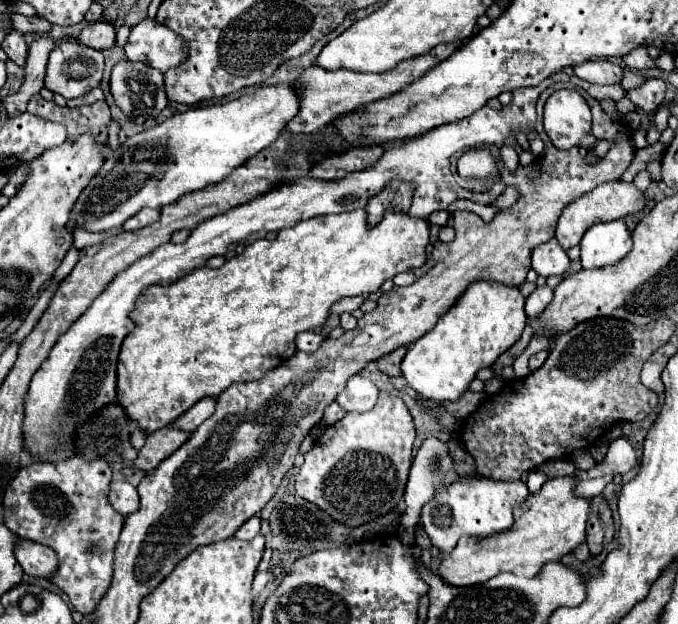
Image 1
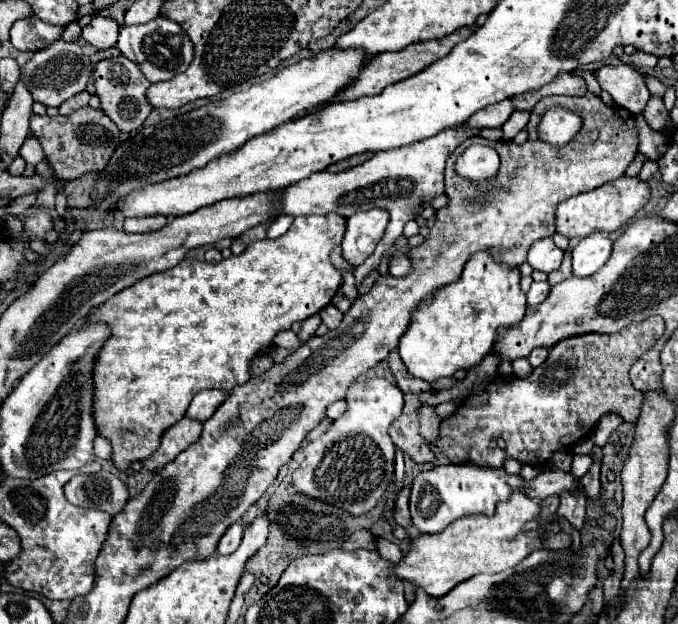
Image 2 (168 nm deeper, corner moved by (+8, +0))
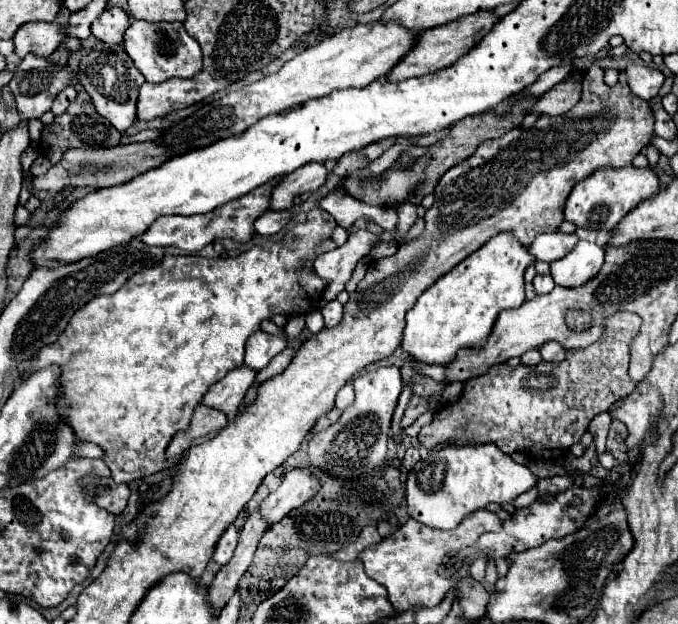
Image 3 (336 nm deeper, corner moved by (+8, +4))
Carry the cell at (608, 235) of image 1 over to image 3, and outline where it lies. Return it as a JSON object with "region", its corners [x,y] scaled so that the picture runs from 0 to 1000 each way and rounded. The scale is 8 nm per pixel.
{"region":[[[854,385],[848,401],[842,401],[833,413],[813,420],[813,442],[822,458],[851,462],[866,455],[889,426],[892,401],[875,388]]]}

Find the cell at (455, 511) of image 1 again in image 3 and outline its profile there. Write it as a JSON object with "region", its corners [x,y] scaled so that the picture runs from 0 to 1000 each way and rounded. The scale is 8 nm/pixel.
{"region":[[[733,712],[704,715],[656,715],[633,724],[630,737],[618,737],[600,763],[600,814],[603,827],[636,846],[665,849],[680,833],[718,808],[757,804],[765,792],[789,779],[792,766],[771,744],[763,744]]]}

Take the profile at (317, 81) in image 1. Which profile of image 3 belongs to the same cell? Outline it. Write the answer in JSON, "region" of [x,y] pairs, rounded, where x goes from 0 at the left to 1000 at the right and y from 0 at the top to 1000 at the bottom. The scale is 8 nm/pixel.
{"region":[[[706,16],[704,22],[692,22],[683,29],[674,29],[656,42],[645,42],[639,48],[627,48],[621,54],[621,61],[615,64],[615,71],[609,74],[609,80],[574,115],[574,128],[588,131],[588,128],[600,128],[600,125],[618,125],[627,119],[639,119],[645,112],[662,109],[665,103],[671,103],[680,90],[686,90],[698,74],[706,71],[706,64],[724,51],[724,45],[733,38],[733,26],[721,16]]]}

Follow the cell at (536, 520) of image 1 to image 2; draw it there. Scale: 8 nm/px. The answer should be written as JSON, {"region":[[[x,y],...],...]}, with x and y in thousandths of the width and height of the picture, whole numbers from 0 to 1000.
{"region":[[[757,785],[751,801],[733,811],[730,827],[704,827],[704,830],[680,830],[659,843],[650,856],[621,856],[618,862],[606,865],[606,881],[594,891],[591,904],[580,907],[580,920],[588,926],[600,926],[612,939],[621,939],[633,955],[653,955],[668,946],[674,936],[698,926],[701,920],[733,920],[748,910],[763,907],[774,891],[786,881],[810,878],[810,881],[830,881],[842,875],[839,856],[819,856],[807,862],[804,875],[786,869],[780,881],[754,881],[754,865],[774,856],[771,843],[795,830],[801,804],[792,798],[777,795],[771,785]]]}

